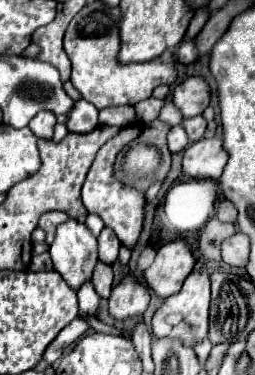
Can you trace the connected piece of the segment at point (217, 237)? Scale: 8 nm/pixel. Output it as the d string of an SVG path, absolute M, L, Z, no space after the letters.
M212 217L200 235L200 253L206 259L220 261L220 245L224 239L232 237L236 233L236 227L232 223L222 223L216 217Z

